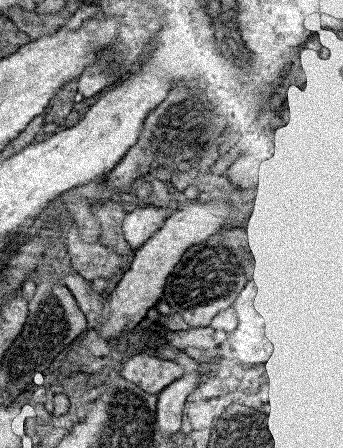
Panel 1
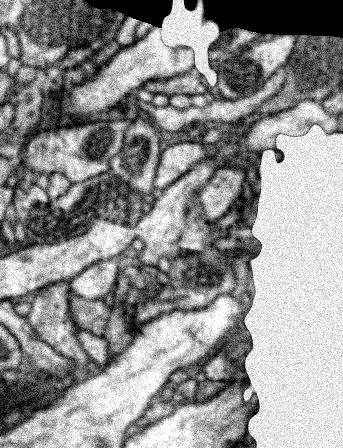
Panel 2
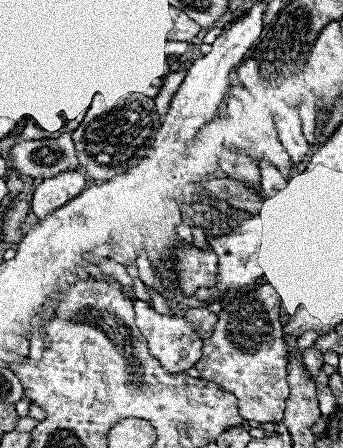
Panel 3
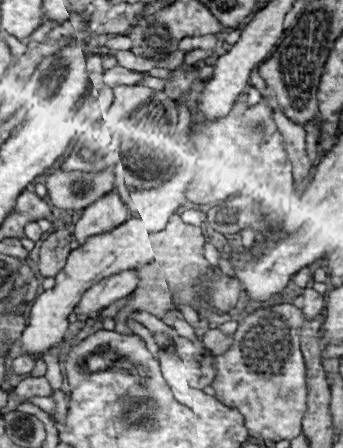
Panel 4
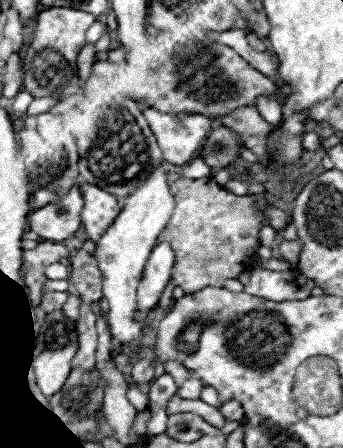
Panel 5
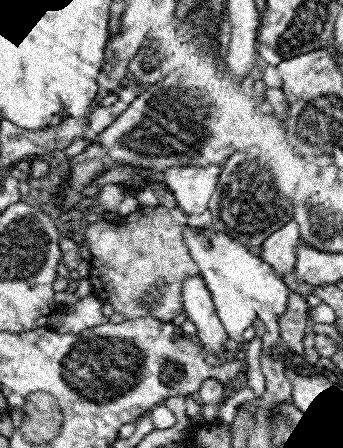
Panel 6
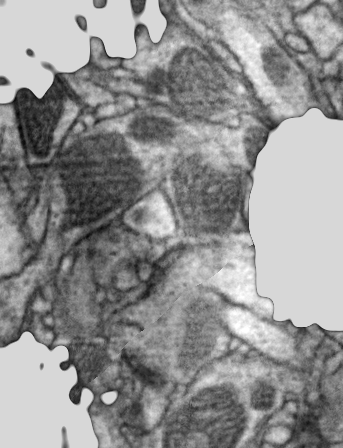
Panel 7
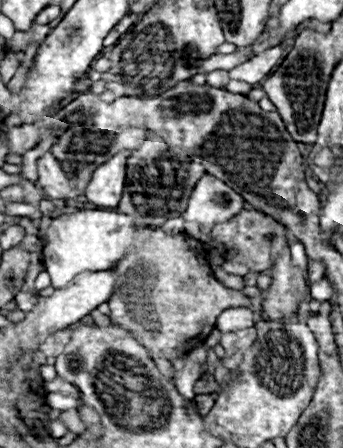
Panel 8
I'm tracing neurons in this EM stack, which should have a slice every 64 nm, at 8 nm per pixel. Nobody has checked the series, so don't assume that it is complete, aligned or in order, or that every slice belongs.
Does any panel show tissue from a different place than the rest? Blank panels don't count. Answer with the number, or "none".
none

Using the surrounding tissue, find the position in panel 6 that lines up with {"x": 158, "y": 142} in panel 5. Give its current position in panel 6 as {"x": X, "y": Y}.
{"x": 215, "y": 189}

